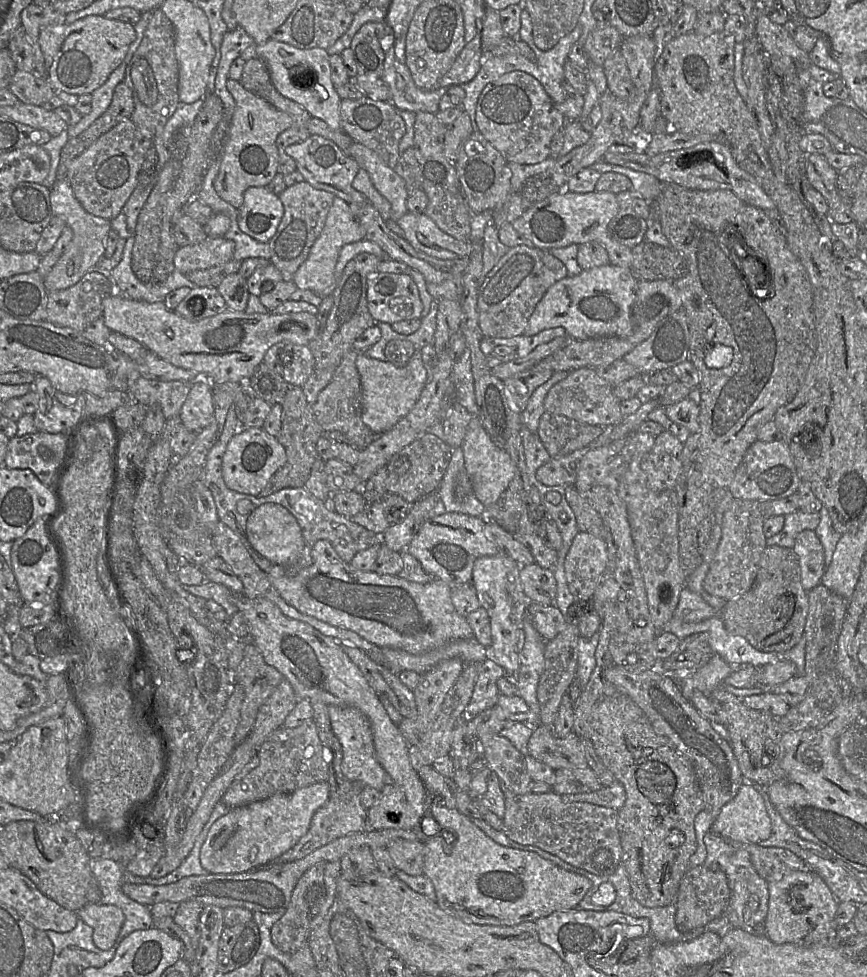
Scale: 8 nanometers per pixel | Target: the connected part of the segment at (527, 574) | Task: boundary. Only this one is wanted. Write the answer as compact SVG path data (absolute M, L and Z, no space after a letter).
M537 563L520 568L520 579L528 600L545 606L554 605L557 583L553 570L542 568Z

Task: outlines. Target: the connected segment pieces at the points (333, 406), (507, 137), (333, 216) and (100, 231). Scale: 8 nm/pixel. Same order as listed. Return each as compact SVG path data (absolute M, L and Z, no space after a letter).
M351 349L344 355L330 383L318 394L312 405L312 413L324 433L338 431L345 436L347 444L362 451L375 440L377 435L362 421L362 385L356 368L359 353Z
M523 71L503 74L486 85L477 102L479 132L509 162L537 164L551 156L551 143L567 119L556 107L542 84Z
M335 196L320 235L312 245L307 259L292 276L293 283L298 289L310 290L322 297L331 295L337 286L335 267L341 248L365 237L366 232L353 215L349 204Z
M67 178L57 179L50 189L52 216L59 216L72 229L72 240L51 271L43 278L47 292L67 289L81 280L90 268L104 257L106 237L111 228L111 221L88 213L74 195Z

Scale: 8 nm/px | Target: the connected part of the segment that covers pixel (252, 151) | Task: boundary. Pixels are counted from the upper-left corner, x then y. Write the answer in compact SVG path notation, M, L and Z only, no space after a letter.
M229 78L226 86L234 98L235 110L222 146L220 167L214 180L214 189L220 198L239 209L244 202L244 192L247 188L266 187L277 174L279 155L276 138L292 125L292 118L245 89L237 80Z

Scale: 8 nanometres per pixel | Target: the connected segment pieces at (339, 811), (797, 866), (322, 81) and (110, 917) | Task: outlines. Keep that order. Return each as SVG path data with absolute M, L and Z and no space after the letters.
M352 783L351 797L349 800L330 797L313 815L307 833L291 849L269 864L285 864L303 859L336 839L368 829L367 810L361 803L361 793L364 788L360 783Z
M730 842L746 850L757 873L768 883L790 871L810 871L804 861L791 851L779 847L762 847L755 843Z
M270 38L263 44L255 44L255 51L266 64L271 82L281 95L303 106L312 117L323 120L331 129L341 130L342 99L332 83L330 55L325 49L300 49Z
M88 903L76 913L93 929L92 940L98 949L105 951L114 945L125 920L120 908Z

